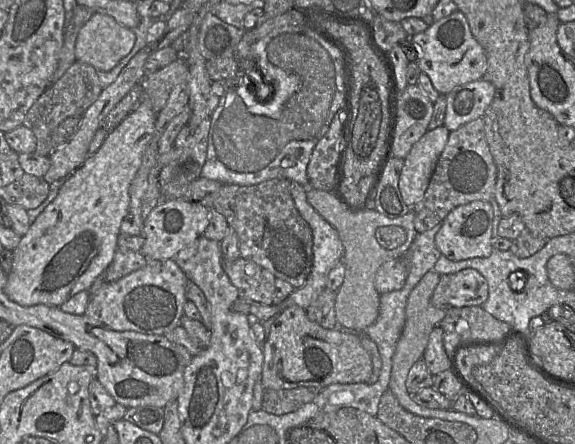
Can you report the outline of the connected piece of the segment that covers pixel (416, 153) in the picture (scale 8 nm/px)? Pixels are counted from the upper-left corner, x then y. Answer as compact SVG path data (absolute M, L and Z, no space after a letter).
M444 125L428 130L405 157L399 190L408 207L414 206L423 197L449 133Z

